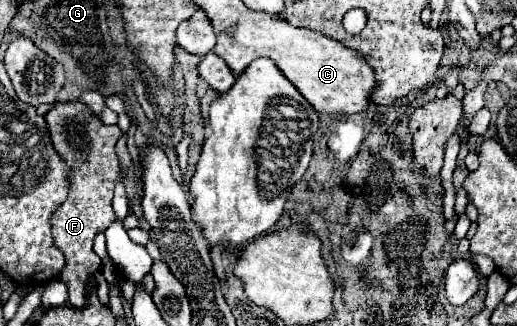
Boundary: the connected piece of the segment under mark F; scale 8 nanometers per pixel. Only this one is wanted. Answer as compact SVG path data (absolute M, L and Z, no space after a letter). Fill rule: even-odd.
M79 100L53 104L51 110L45 114L45 122L49 126L55 152L63 158L63 162L71 172L69 196L83 196L83 200L63 202L51 216L55 246L65 254L65 266L55 278L67 286L71 306L81 308L87 298L89 278L101 266L99 256L93 252L93 238L99 230L105 230L107 224L111 224L113 216L111 200L121 170L115 154L115 144L121 136L121 130L119 126L101 124L97 114Z

